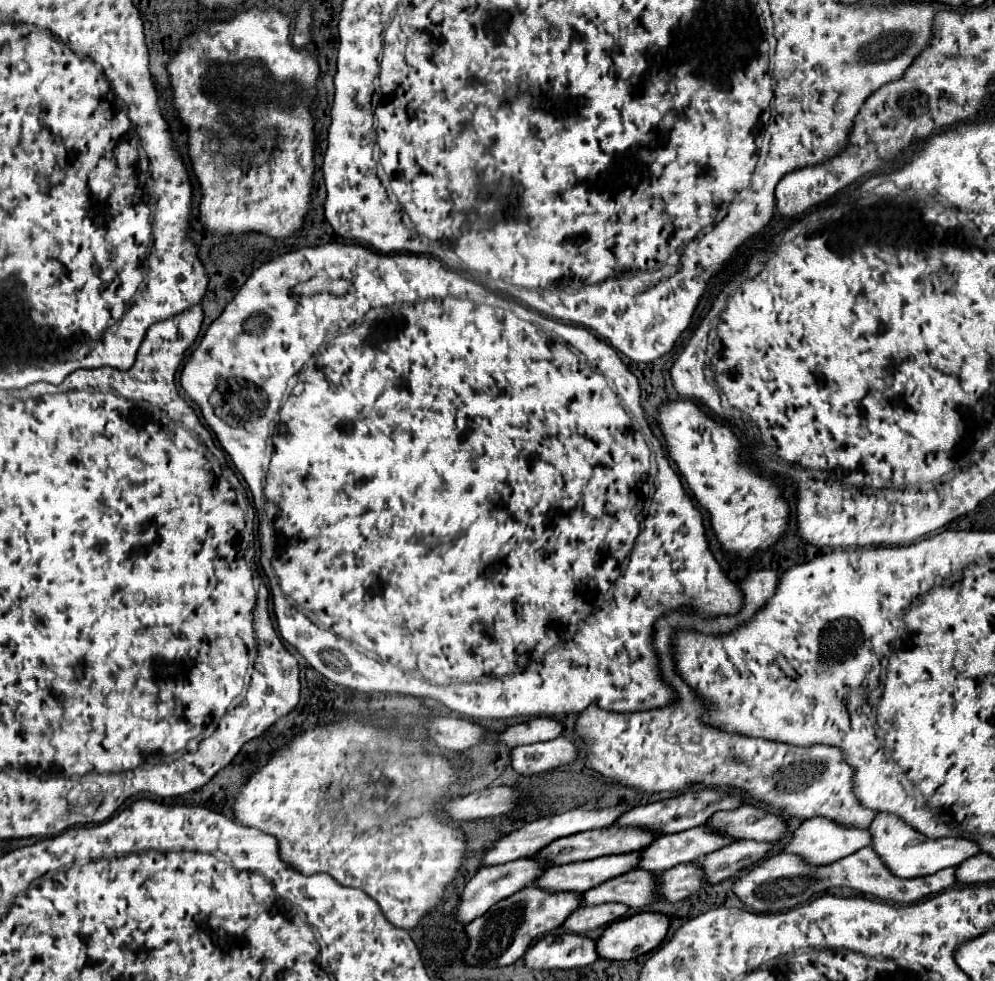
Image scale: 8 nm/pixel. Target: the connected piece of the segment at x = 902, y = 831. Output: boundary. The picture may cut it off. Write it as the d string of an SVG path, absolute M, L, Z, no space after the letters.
M875 816L873 822L869 824L869 832L871 832L871 848L877 852L885 868L889 868L891 874L903 880L935 874L943 868L961 864L969 856L979 854L977 844L971 840L961 840L961 838L925 840L919 832L913 832L913 828L905 828L905 824L897 820L897 816Z

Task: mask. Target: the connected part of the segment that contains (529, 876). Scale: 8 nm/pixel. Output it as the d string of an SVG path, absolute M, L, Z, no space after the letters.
M519 858L519 860L513 860L513 862L507 862L507 864L501 864L501 866L491 866L491 868L479 868L479 872L467 882L467 886L463 888L463 894L461 894L461 902L459 906L453 910L453 916L461 922L461 924L469 924L471 920L479 918L481 914L485 914L493 904L513 896L515 892L519 892L521 888L529 886L547 866L537 862L537 860L531 860L531 858Z

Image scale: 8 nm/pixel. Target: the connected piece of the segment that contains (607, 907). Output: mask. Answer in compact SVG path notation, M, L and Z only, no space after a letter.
M599 904L593 908L577 908L569 918L563 922L563 928L571 934L585 934L589 930L607 926L629 912L625 904Z

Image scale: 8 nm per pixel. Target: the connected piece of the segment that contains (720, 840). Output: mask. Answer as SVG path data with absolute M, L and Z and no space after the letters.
M689 828L675 834L657 836L653 844L639 850L639 870L647 872L663 872L677 864L689 864L699 860L701 856L713 852L715 848L723 848L733 840L725 840L725 836L713 836L705 832L705 828Z

